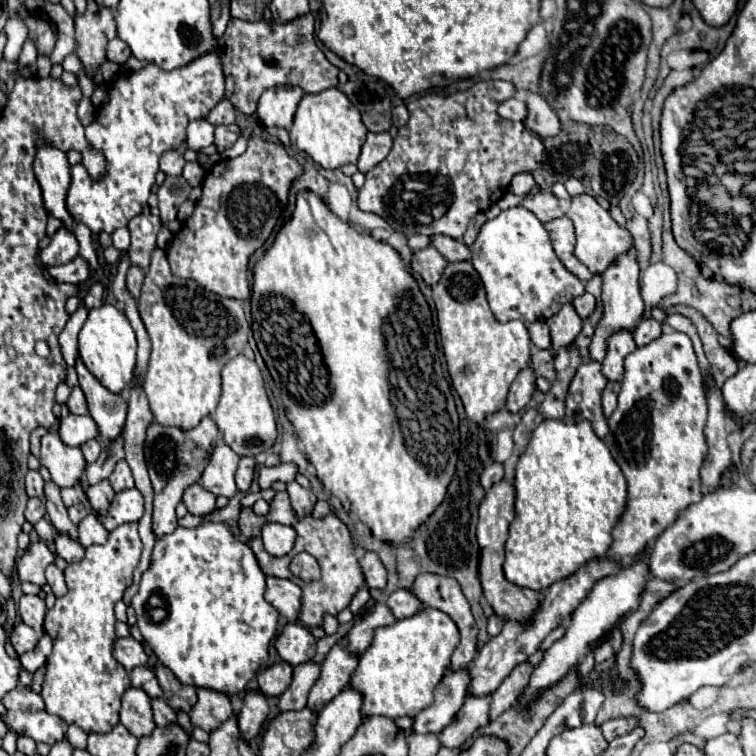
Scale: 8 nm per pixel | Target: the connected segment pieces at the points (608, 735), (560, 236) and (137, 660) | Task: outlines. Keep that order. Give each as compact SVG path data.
M617 717L617 719L611 719L611 721L603 723L601 731L603 731L603 737L607 741L613 741L615 737L633 731L637 723L639 723L639 719L635 719L635 717Z
M569 217L553 219L553 221L545 223L545 229L549 231L549 237L551 237L551 243L553 243L553 249L559 257L559 261L575 277L579 277L581 281L589 281L593 277L591 271L587 271L587 265L583 265L573 253L573 249L575 249L575 229L573 229L571 219Z
M133 637L117 639L113 655L115 655L115 659L117 659L127 671L131 671L133 667L139 667L139 665L145 665L145 663L147 663L147 653L145 653L143 645L141 645L139 641L135 641Z

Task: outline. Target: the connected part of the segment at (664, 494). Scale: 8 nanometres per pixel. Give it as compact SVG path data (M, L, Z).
M679 331L663 333L659 339L627 355L623 367L625 375L621 383L623 387L619 393L619 403L613 415L609 417L609 433L605 437L605 445L609 447L613 459L619 463L621 471L627 477L629 493L625 511L613 529L613 545L607 551L607 555L617 561L633 559L649 541L653 541L667 527L671 527L671 523L679 517L681 511L685 511L691 503L697 503L703 497L699 469L707 455L707 443L703 435L707 421L707 397L691 339Z

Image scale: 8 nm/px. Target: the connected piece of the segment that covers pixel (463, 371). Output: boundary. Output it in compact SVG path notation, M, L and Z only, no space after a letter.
M469 261L449 263L433 287L439 333L452 387L461 397L467 417L481 423L487 413L505 405L509 387L517 373L529 365L529 333L523 321L499 323L491 313L479 273Z

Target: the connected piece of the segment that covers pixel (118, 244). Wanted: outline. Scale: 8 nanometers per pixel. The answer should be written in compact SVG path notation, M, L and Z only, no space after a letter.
M119 227L119 229L113 233L113 247L123 253L123 251L129 249L129 243L131 243L131 239L129 239L129 229L127 229L127 227Z

